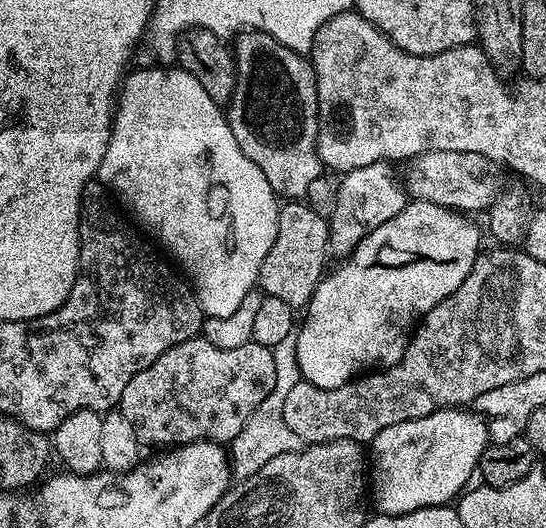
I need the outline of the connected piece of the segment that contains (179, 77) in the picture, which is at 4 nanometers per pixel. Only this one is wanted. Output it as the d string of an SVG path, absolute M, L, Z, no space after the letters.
M178 66L147 67L151 68L139 68L136 72L135 69L128 71L121 85L121 91L117 97L117 111L111 126L109 146L105 150L105 158L101 158L97 180L104 189L112 193L115 191L119 195L120 202L171 251L170 259L180 269L183 267L187 271L186 279L195 293L199 309L203 311L204 317L229 318L229 314L234 314L237 306L245 302L245 294L256 291L261 262L265 262L265 254L269 254L269 246L273 246L273 238L277 238L281 200L269 186L265 174L261 174L261 170L257 170L257 166L249 162L249 158L245 158L245 150L237 146L237 138L233 138L233 130L229 126L224 109L217 102L213 102L209 94L205 94L205 86L201 86L201 82L193 78L193 74L184 72Z

